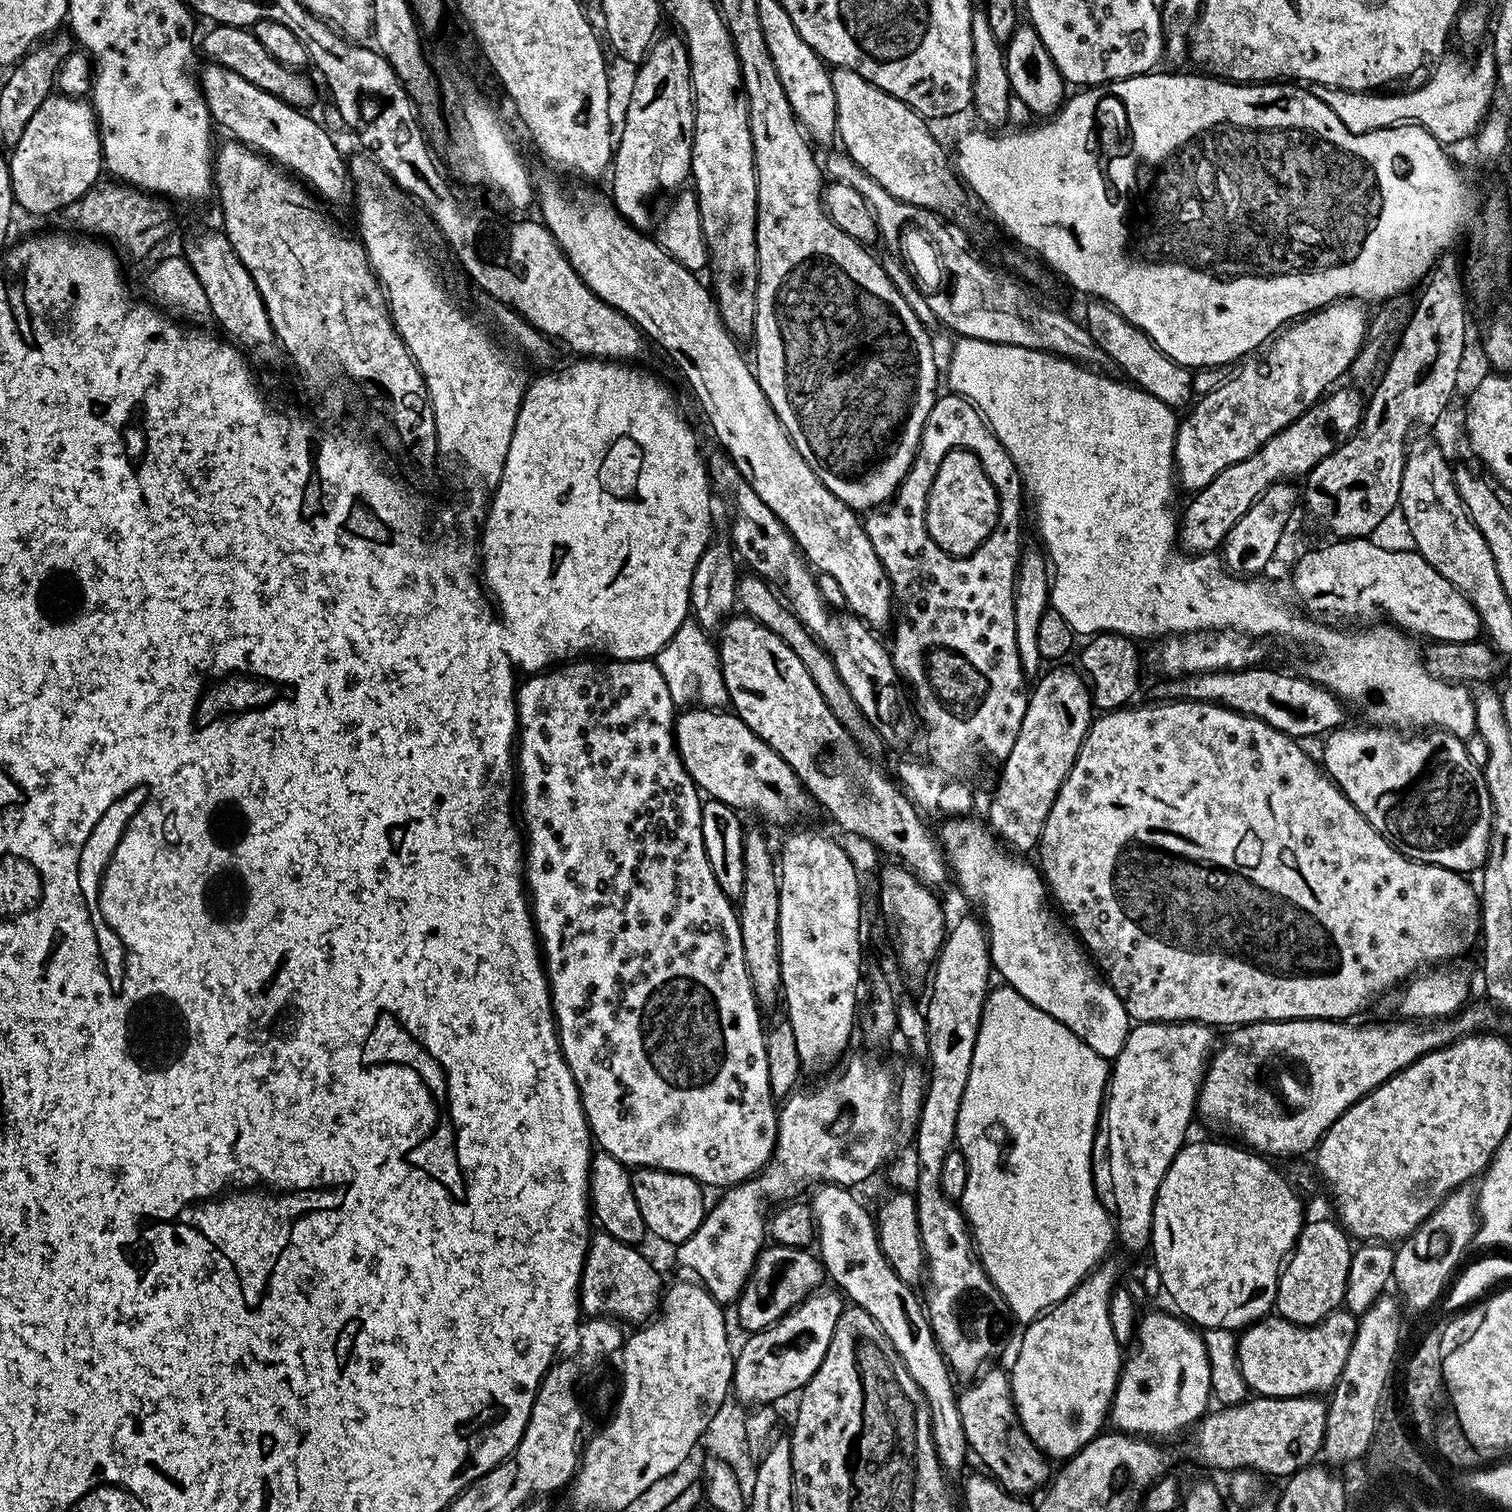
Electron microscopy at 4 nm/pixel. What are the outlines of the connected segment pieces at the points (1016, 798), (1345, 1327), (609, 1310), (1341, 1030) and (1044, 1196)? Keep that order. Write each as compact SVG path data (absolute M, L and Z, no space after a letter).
M1062 666L1053 667L1053 672L1045 671L1033 688L1031 685L1018 738L1014 738L1014 747L1002 762L1004 769L996 793L988 804L988 827L1016 854L1028 854L1024 852L1039 845L1050 806L1054 806L1054 798L1058 798L1058 790L1066 782L1066 774L1070 774L1070 766L1074 766L1094 719L1092 694L1085 677L1079 671L1058 667Z
M1347 1310L1331 1312L1317 1324L1295 1324L1278 1314L1249 1324L1237 1339L1241 1376L1253 1393L1261 1396L1311 1396L1332 1390L1350 1355L1357 1317Z
M603 1230L591 1233L588 1253L584 1259L584 1269L580 1275L580 1310L588 1318L611 1318L625 1325L643 1326L650 1317L659 1309L662 1293L665 1291L665 1281L660 1281L660 1272L640 1253L639 1247L618 1242Z
M1469 1002L1464 1005L1460 1011L1452 1016L1441 1016L1435 1020L1414 1020L1411 1018L1396 1018L1393 1024L1356 1024L1360 1022L1341 1022L1338 1020L1265 1020L1262 1024L1245 1024L1231 1029L1228 1041L1224 1045L1215 1049L1210 1063L1204 1073L1204 1081L1200 1083L1200 1095L1196 1098L1196 1112L1208 1124L1217 1124L1220 1128L1225 1128L1228 1132L1233 1132L1237 1136L1235 1139L1241 1145L1247 1146L1251 1151L1257 1154L1263 1154L1265 1157L1272 1156L1300 1156L1303 1152L1311 1153L1319 1145L1321 1138L1326 1134L1326 1130L1354 1102L1358 1102L1366 1094L1370 1094L1382 1082L1386 1082L1394 1074L1398 1074L1406 1066L1410 1066L1418 1058L1426 1054L1436 1052L1439 1048L1450 1046L1467 1036L1477 1034L1492 1034L1497 1031L1500 1024L1501 1013L1495 1004L1483 1002L1484 1004L1475 1004Z
M999 986L999 987L1000 987L1000 988L996 988L996 987L993 987L993 988L992 988L992 989L991 989L991 991L989 991L989 993L988 993L988 997L987 997L987 998L986 998L986 1002L985 1002L985 1003L984 1003L984 1009L983 1009L983 1010L982 1010L982 1018L981 1018L981 1019L980 1019L980 1029L979 1029L979 1030L978 1030L978 1042L977 1042L977 1043L976 1043L976 1045L975 1045L975 1046L974 1046L974 1062L970 1062L970 1079L968 1079L968 1080L967 1080L967 1082L966 1082L966 1094L962 1094L962 1106L961 1106L961 1108L960 1108L960 1109L959 1109L959 1110L958 1110L958 1128L957 1128L957 1130L956 1130L956 1143L955 1143L955 1147L956 1147L956 1148L957 1148L957 1149L958 1149L958 1150L959 1150L959 1152L960 1152L960 1153L962 1153L962 1154L963 1154L963 1156L964 1156L964 1157L965 1157L965 1158L966 1158L966 1170L967 1170L967 1171L968 1171L968 1173L967 1173L967 1174L966 1174L966 1190L962 1190L962 1194L961 1194L961 1195L960 1195L960 1196L959 1196L959 1197L958 1197L958 1204L959 1204L959 1207L960 1207L960 1208L961 1208L961 1209L962 1209L962 1211L963 1211L963 1214L964 1214L964 1218L965 1218L965 1220L967 1220L967 1221L968 1221L968 1226L969 1226L969 1229L970 1229L970 1231L971 1231L971 1234L972 1234L972 1238L973 1238L973 1241L974 1241L974 1243L975 1243L975 1245L976 1245L976 1254L977 1254L977 1256L979 1256L979 1257L980 1257L980 1261L981 1261L981 1262L982 1262L982 1266L983 1266L983 1267L984 1267L984 1269L985 1269L985 1270L986 1270L986 1274L987 1274L987 1275L988 1275L988 1276L989 1276L989 1277L990 1277L990 1279L991 1279L991 1280L992 1280L992 1281L993 1281L993 1282L994 1282L994 1286L995 1286L995 1287L996 1287L996 1288L997 1288L997 1290L998 1290L998 1291L1000 1291L1000 1293L1001 1293L1001 1294L1002 1294L1002 1298L1003 1298L1003 1299L1004 1299L1004 1301L1005 1301L1005 1302L1006 1302L1006 1303L1007 1303L1007 1304L1008 1304L1008 1310L1009 1310L1009 1313L1011 1313L1011 1315L1012 1315L1012 1316L1013 1316L1013 1317L1015 1317L1015 1319L1016 1319L1016 1316L1017 1316L1017 1318L1018 1318L1018 1319L1020 1319L1020 1320L1024 1320L1024 1321L1023 1321L1023 1322L1031 1322L1031 1321L1033 1321L1033 1320L1035 1320L1035 1319L1036 1319L1036 1317L1037 1317L1037 1316L1039 1316L1039 1315L1040 1315L1040 1313L1041 1313L1041 1312L1046 1312L1046 1311L1048 1311L1048 1309L1050 1309L1050 1308L1052 1308L1052 1307L1054 1307L1054 1306L1055 1306L1055 1304L1057 1304L1057 1303L1058 1303L1058 1302L1062 1302L1062 1298L1066 1298L1066 1297L1067 1297L1067 1296L1068 1296L1068 1295L1069 1295L1069 1294L1071 1294L1071 1292L1073 1292L1073 1291L1074 1291L1074 1290L1075 1290L1075 1288L1076 1288L1076 1287L1077 1287L1077 1286L1078 1286L1078 1285L1080 1285L1080 1284L1081 1284L1081 1283L1082 1283L1082 1281L1083 1281L1083 1280L1084 1280L1084 1277L1085 1277L1085 1276L1087 1276L1087 1275L1088 1275L1088 1273L1089 1273L1089 1272L1091 1272L1091 1271L1092 1271L1092 1269L1093 1269L1093 1268L1095 1268L1095 1267L1097 1267L1097 1265L1099 1265L1099 1264L1100 1264L1100 1263L1101 1263L1101 1261L1103 1261L1103 1260L1104 1260L1104 1259L1105 1259L1105 1257L1107 1257L1107 1256L1104 1256L1104 1255L1106 1255L1106 1254L1107 1254L1107 1252L1108 1252L1108 1251L1110 1251L1110 1250L1111 1250L1111 1248L1112 1248L1112 1240L1113 1240L1113 1244L1114 1244L1114 1220L1113 1220L1113 1217L1112 1217L1112 1216L1111 1216L1111 1215L1110 1215L1110 1212L1109 1212L1109 1209L1108 1209L1108 1208L1107 1208L1107 1207L1106 1207L1106 1204L1105 1204L1105 1208L1106 1208L1106 1209L1104 1209L1104 1204L1103 1204L1103 1202L1102 1202L1102 1201L1100 1201L1100 1200L1099 1200L1099 1198L1098 1198L1098 1197L1096 1197L1096 1184L1095 1184L1095 1182L1094 1182L1094 1181L1092 1181L1092 1147L1094 1147L1094 1146L1095 1146L1095 1144L1096 1144L1096 1127L1098 1127L1098 1126L1099 1126L1099 1127L1101 1127L1101 1124L1102 1124L1102 1105L1103 1105L1103 1103L1104 1103L1104 1101L1105 1101L1105 1099L1106 1099L1106 1089L1107 1089L1107 1087L1108 1087L1108 1078L1109 1078L1109 1075L1110 1075L1110 1064L1109 1064L1109 1061L1106 1061L1106 1060L1104 1060L1104 1059L1103 1059L1103 1058L1102 1058L1102 1057L1100 1057L1100 1056L1099 1056L1099 1055L1098 1055L1098 1054L1094 1054L1094 1050L1090 1050L1090 1046L1086 1046L1086 1042L1082 1042L1082 1041L1081 1041L1081 1040L1080 1040L1080 1039L1079 1039L1079 1038L1077 1038L1077 1037L1076 1037L1076 1036L1075 1036L1075 1034L1074 1034L1074 1033L1072 1033L1072 1031L1071 1031L1071 1030L1069 1030L1069 1029L1068 1029L1068 1028L1067 1028L1067 1027L1066 1027L1066 1026L1062 1026L1062 1022L1058 1022L1058 1021L1057 1021L1057 1020L1055 1020L1055 1019L1054 1019L1054 1018L1050 1018L1050 1014L1046 1014L1046 1013L1045 1013L1045 1012L1043 1012L1043 1011L1042 1011L1042 1010L1038 1010L1038 1006L1034 1006L1034 1005L1033 1005L1033 1004L1031 1004L1031 1003L1030 1003L1030 1002L1026 1002L1026 998L1022 998L1022 994L1018 994L1018 993L1017 993L1017 992L1015 992L1015 990L1013 990L1013 989L1012 989L1012 988L1009 988L1009 987L1007 987L1007 986Z

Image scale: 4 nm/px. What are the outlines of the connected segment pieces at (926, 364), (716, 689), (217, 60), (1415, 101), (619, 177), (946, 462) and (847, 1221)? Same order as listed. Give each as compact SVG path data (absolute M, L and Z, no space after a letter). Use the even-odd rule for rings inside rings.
M926 344L926 354L922 354L922 376L920 376L920 400L918 400L918 406L912 414L912 420L906 428L906 434L904 434L904 440L902 440L902 446L898 450L898 454L876 474L870 476L870 480L862 480L858 484L846 484L846 482L838 482L836 478L832 478L832 472L826 474L822 472L824 476L820 480L822 486L826 488L834 496L838 498L841 502L851 508L853 512L857 514L867 513L869 510L879 509L881 506L887 505L888 501L891 500L892 495L890 495L890 488L894 482L899 482L900 484L906 478L906 474L910 470L910 456L916 456L914 451L914 444L918 444L920 441L918 434L922 434L922 426L920 422L926 422L926 414L930 414L930 406L934 406L938 395L938 389L936 389L936 358L937 353L934 351L934 344Z
M686 622L654 657L658 670L662 670L662 678L666 678L673 705L689 705L689 701L697 696L705 709L720 710L725 707L728 691L722 678L718 648L715 643L708 644L708 636L709 633L700 624Z
M218 24L209 29L204 36L204 52L211 63L226 66L228 70L234 70L234 74L242 74L242 78L246 78L246 82L254 82L254 86L282 98L296 108L311 109L311 104L316 100L316 92L312 89L311 82L303 76L305 73L282 66L282 62L278 62L272 57L270 50L266 50L266 46L262 46L262 42L258 42L255 31L235 28L229 24Z
M1484 50L1476 56L1473 64L1464 60L1448 60L1444 58L1431 69L1432 77L1425 84L1417 86L1413 92L1400 92L1397 96L1380 96L1384 94L1369 94L1366 92L1347 92L1345 88L1328 88L1324 84L1311 85L1310 91L1318 102L1326 102L1338 118L1342 118L1342 126L1351 132L1373 132L1379 128L1394 128L1398 124L1416 124L1425 128L1439 144L1451 146L1459 140L1475 137L1476 131L1483 124L1496 98L1496 58L1490 50Z
M680 38L657 39L635 72L624 129L619 129L610 165L610 199L632 227L648 230L661 219L660 196L687 181L692 170L696 102L692 98L688 45Z
M955 448L942 458L927 496L924 525L931 540L952 557L968 557L982 544L997 525L1000 503L996 487L986 474L981 460L972 451Z
M821 1184L811 1193L813 1196L812 1200L810 1199L810 1207L812 1217L816 1220L816 1240L818 1245L820 1244L818 1259L824 1266L827 1279L833 1280L837 1284L833 1285L855 1307L866 1310L866 1314L870 1314L870 1318L874 1318L874 1322L878 1322L882 1334L886 1334L886 1338L890 1338L890 1346L894 1346L898 1358L902 1358L910 1378L914 1378L914 1382L920 1387L928 1403L932 1419L932 1437L939 1462L947 1475L954 1476L963 1468L966 1458L969 1457L970 1449L962 1428L962 1414L958 1410L958 1390L952 1386L953 1373L948 1367L948 1361L940 1352L936 1336L928 1321L925 1305L921 1301L920 1304L916 1301L917 1289L911 1284L902 1282L902 1278L898 1278L898 1274L894 1274L886 1254L882 1254L880 1238L876 1235L876 1221L873 1213L871 1211L868 1213L860 1205L859 1198L852 1192L855 1191L838 1184Z

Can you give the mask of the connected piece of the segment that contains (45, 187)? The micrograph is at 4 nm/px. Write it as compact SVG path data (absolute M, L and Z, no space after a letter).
M53 94L38 106L34 118L26 125L22 138L18 138L15 148L11 149L8 162L12 179L12 194L17 205L36 216L59 213L70 202L86 194L102 176L102 153L100 150L100 130L96 126L96 114L87 99L63 94Z

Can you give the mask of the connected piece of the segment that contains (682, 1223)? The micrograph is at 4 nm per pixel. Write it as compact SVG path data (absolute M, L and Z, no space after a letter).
M637 1168L632 1172L634 1198L638 1198L638 1210L642 1210L645 1229L660 1240L669 1240L672 1246L681 1244L704 1220L706 1203L705 1189L694 1178L677 1172L661 1172Z

